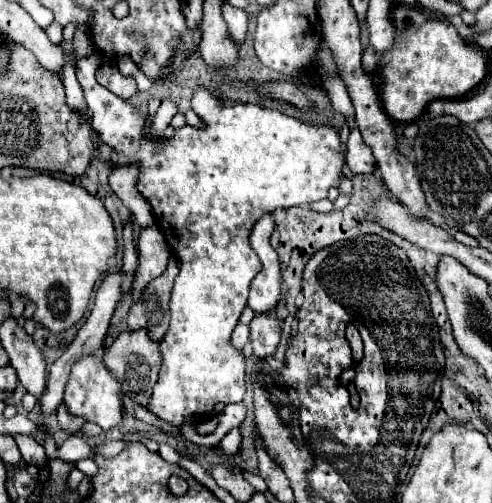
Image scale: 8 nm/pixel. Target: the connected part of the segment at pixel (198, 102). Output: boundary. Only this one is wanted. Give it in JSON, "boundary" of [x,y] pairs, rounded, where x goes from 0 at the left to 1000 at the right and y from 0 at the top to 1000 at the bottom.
{"boundary":[[[199,105],[154,125],[159,161],[187,221],[187,252],[203,276],[236,296],[228,312],[236,328],[285,324],[289,336],[276,372],[301,396],[317,427],[317,447],[325,447],[341,491],[366,519],[366,543],[354,559],[346,598],[346,654],[325,682],[325,698],[333,702],[329,730],[301,797],[301,817],[333,841],[370,853],[374,845],[398,845],[411,829],[451,821],[463,801],[488,801],[496,793],[496,706],[467,686],[467,662],[500,610],[508,559],[528,539],[528,515],[504,487],[512,447],[541,419],[663,396],[671,372],[691,372],[703,288],[691,280],[691,264],[667,245],[610,241],[520,205],[472,205],[455,213],[439,205],[423,177],[398,173],[386,205],[394,225],[419,241],[419,256],[402,260],[378,249],[341,276],[325,304],[313,304],[309,284],[293,276],[297,229],[195,161],[203,125],[207,113]]]}

